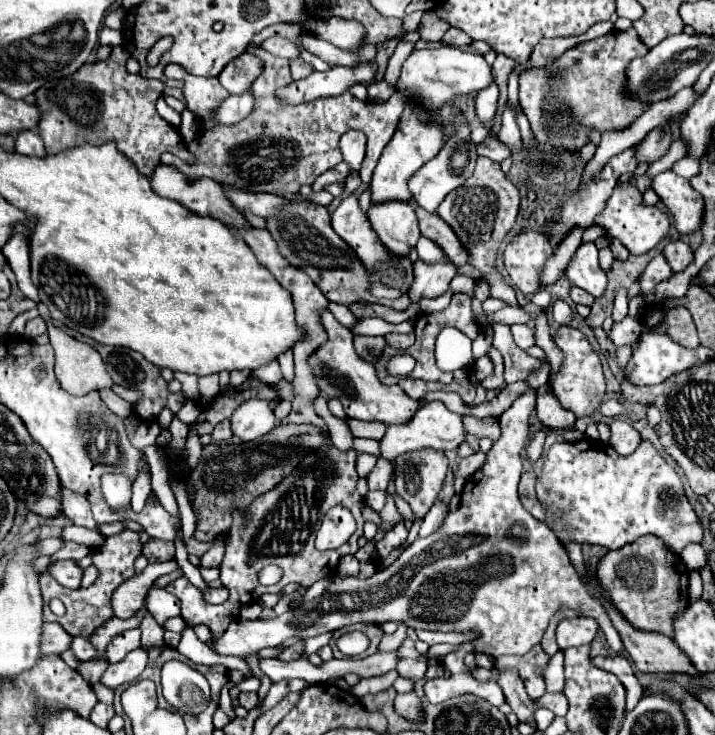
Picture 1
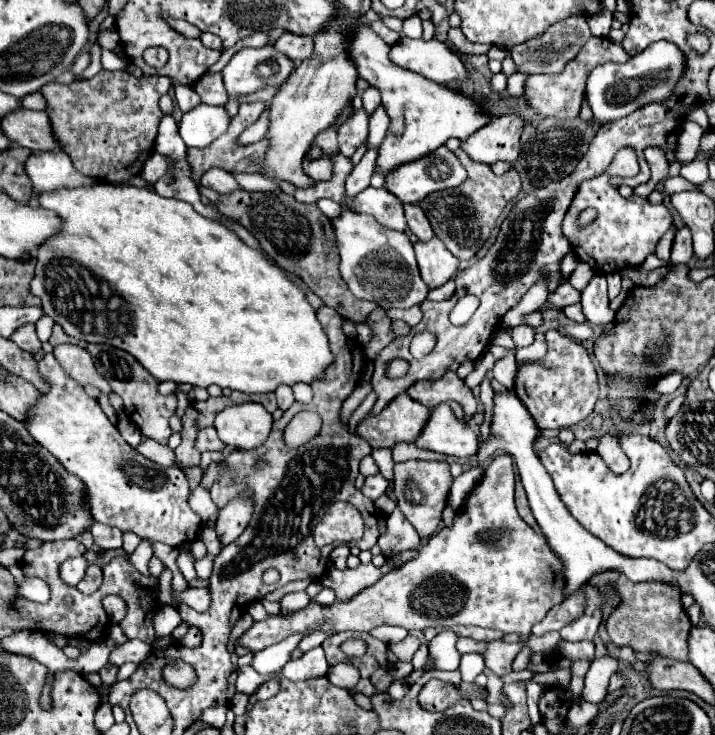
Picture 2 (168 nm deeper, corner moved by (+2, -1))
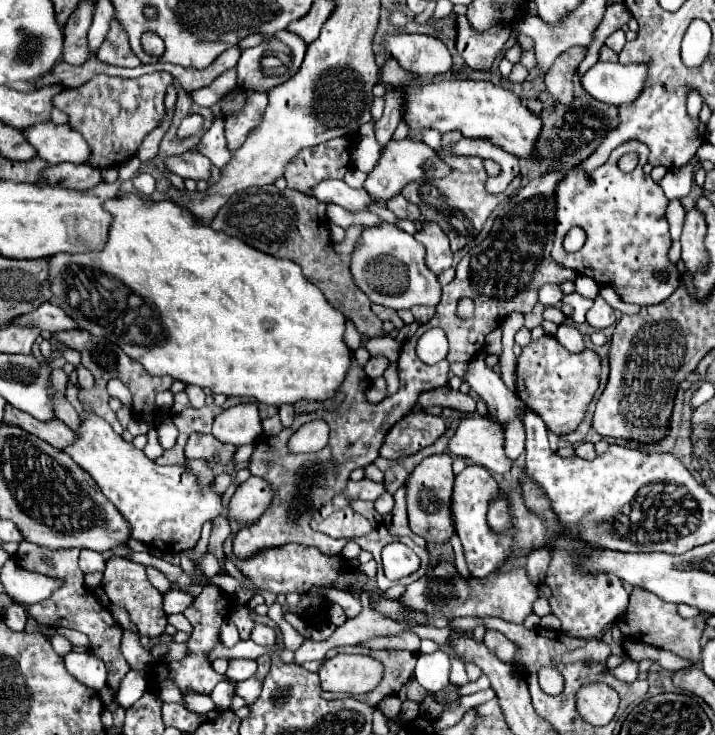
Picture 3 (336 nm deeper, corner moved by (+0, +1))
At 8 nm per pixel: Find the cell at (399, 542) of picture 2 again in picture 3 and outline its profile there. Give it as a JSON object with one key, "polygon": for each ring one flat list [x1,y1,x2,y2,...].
{"polygon":[[406,486,398,488,396,494,394,494,394,498,396,498,396,504,394,504,394,510,392,510,392,522,390,522,390,526,388,526,390,534,392,534,392,536,408,536,408,538,412,538,418,546,424,548,424,546,426,546,426,540,424,540,422,536,414,534,414,532,410,530,410,526,408,526,408,516,406,516]]}

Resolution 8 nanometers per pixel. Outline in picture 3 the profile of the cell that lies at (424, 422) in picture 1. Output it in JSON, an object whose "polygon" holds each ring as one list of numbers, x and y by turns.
{"polygon":[[464,416,456,434,448,442,448,450,460,458,466,458,490,472,506,474,512,468,512,460,504,454,504,430,494,418]]}

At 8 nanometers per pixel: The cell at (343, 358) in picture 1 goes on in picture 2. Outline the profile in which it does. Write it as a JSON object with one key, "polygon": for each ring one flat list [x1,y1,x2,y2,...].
{"polygon":[[398,394,380,414,368,414,360,420,356,432,372,448,392,448,396,442,412,442,424,428,428,416,428,408,408,394]]}

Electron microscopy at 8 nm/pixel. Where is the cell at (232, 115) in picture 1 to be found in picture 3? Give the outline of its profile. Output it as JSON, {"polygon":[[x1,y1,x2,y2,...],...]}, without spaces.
{"polygon":[[196,114,186,116,186,118,182,120,182,124,176,128,176,136,178,136,180,140,184,140,184,138,188,138,188,136,198,134,198,132,202,130,202,126,204,126,204,118,202,118,202,116,196,116]]}

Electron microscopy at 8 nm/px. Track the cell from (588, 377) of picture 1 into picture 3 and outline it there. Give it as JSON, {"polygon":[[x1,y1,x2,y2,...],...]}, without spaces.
{"polygon":[[544,334,524,346,518,356,516,392,520,400,524,400,524,404,544,420,550,432,562,436,572,432,582,422,584,412,598,390,600,370,600,356,594,350,586,348,580,354,572,354,554,336]]}

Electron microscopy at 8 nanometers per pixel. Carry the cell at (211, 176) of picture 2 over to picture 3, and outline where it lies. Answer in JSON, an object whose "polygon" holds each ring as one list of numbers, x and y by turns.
{"polygon":[[184,152,168,156,164,166,168,172,174,172,182,178,194,178,194,180,208,180,210,178,210,160,202,158,198,152]]}

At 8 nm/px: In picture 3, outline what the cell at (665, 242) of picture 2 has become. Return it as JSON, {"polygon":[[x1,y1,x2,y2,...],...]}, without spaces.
{"polygon":[[670,200,668,208,666,208,666,220,670,224,672,240,680,240,680,232,682,232,682,224,684,224,684,214,686,214,686,210,682,208,680,200]]}

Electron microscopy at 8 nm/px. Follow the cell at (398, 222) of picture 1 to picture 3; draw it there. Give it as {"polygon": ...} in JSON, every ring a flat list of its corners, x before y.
{"polygon":[[322,180,316,186,310,188,310,196,324,202,324,204,338,204,350,212,362,212,366,210,366,204,372,202,364,188,350,188,342,180]]}

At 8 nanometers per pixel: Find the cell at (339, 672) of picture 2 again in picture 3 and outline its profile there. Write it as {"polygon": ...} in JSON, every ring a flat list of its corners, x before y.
{"polygon":[[338,654,326,658,318,670,322,690,346,692,352,696,362,696,372,692,384,674,380,660,360,654]]}

